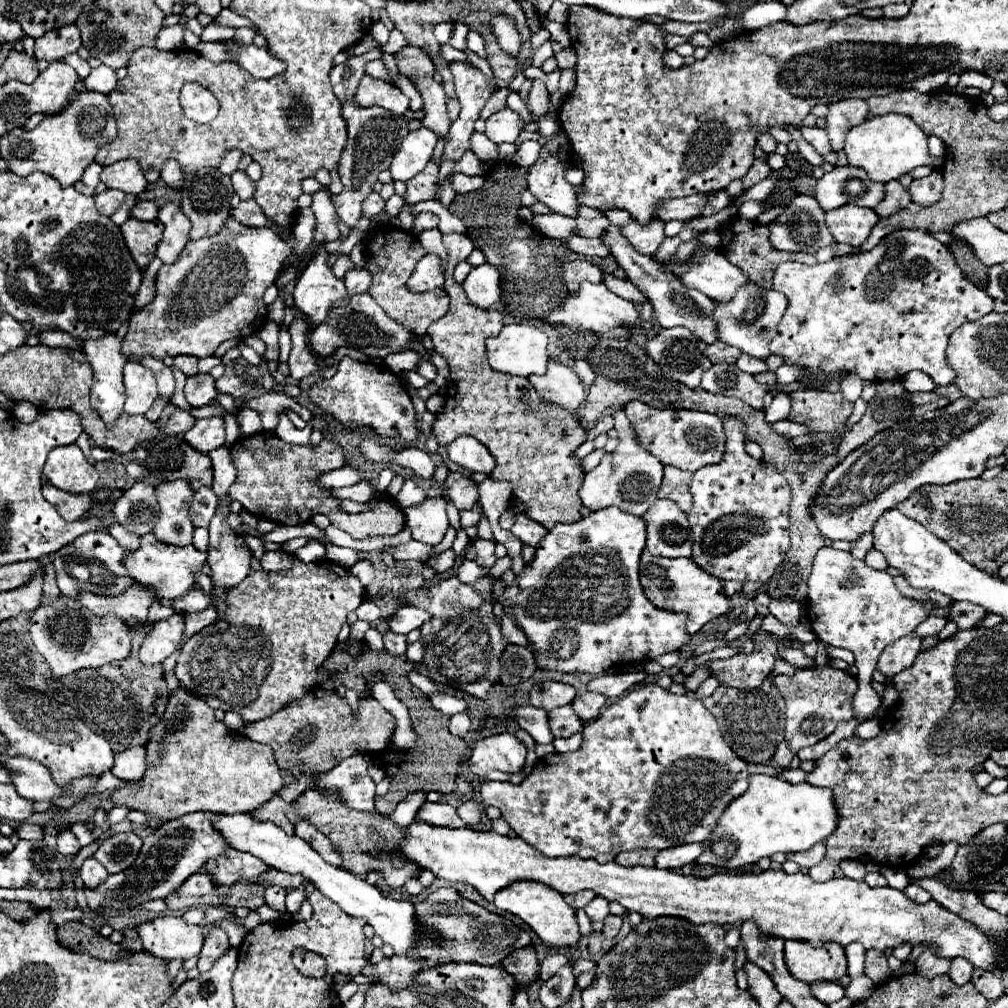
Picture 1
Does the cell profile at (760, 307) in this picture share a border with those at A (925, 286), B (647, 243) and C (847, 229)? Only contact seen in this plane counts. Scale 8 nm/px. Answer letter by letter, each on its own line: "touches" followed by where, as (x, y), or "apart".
A: touches (780, 319)
B: apart
C: apart

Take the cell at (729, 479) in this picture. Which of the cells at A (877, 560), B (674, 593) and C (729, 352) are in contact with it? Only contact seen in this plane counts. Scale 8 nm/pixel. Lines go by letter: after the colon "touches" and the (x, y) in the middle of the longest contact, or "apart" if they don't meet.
A: apart
B: touches (704, 569)
C: apart

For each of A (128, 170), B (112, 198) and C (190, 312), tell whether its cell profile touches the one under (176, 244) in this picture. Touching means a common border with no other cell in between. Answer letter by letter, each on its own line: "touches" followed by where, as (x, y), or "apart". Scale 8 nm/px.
A: apart
B: apart
C: touches (178, 257)

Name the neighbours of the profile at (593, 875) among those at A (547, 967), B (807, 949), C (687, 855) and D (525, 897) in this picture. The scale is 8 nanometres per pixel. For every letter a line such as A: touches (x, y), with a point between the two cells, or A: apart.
A: apart
B: touches (813, 944)
C: touches (666, 868)
D: touches (528, 880)

